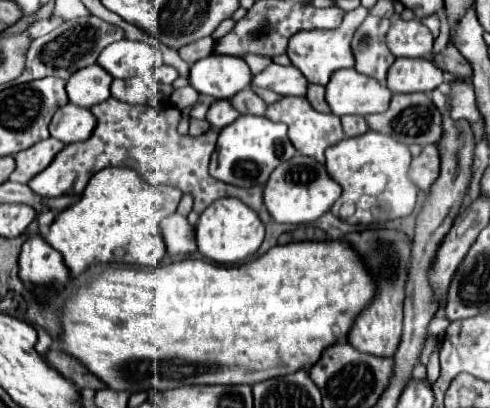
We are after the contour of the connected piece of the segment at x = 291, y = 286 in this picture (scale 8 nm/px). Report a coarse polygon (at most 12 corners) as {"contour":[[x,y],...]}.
{"contour":[[343,240],[109,268],[63,350],[111,390],[257,384],[345,342]]}

